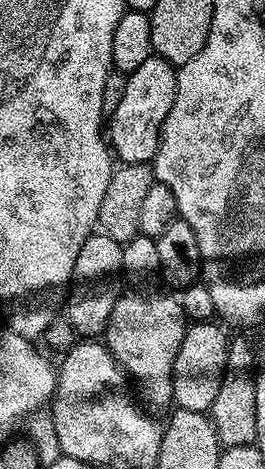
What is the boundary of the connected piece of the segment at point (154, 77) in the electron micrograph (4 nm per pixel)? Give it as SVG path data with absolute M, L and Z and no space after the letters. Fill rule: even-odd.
M153 55L138 66L138 71L127 74L126 91L122 91L122 99L118 107L114 107L106 125L111 152L123 164L155 162L164 120L166 115L170 115L170 107L174 103L177 72L177 66Z

